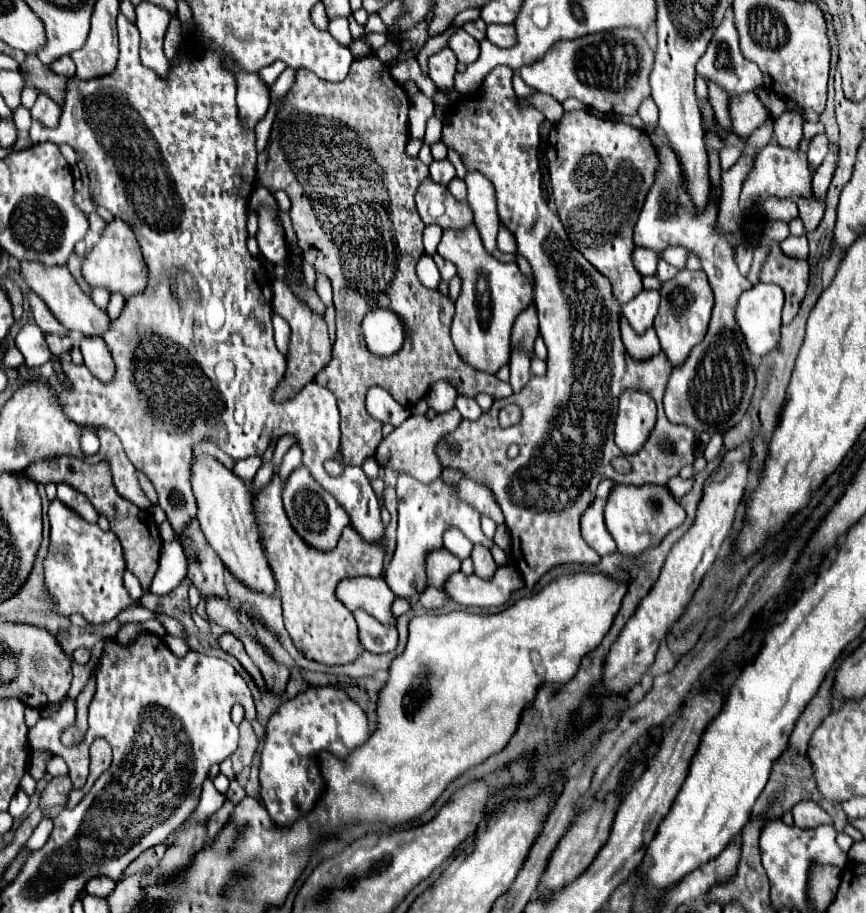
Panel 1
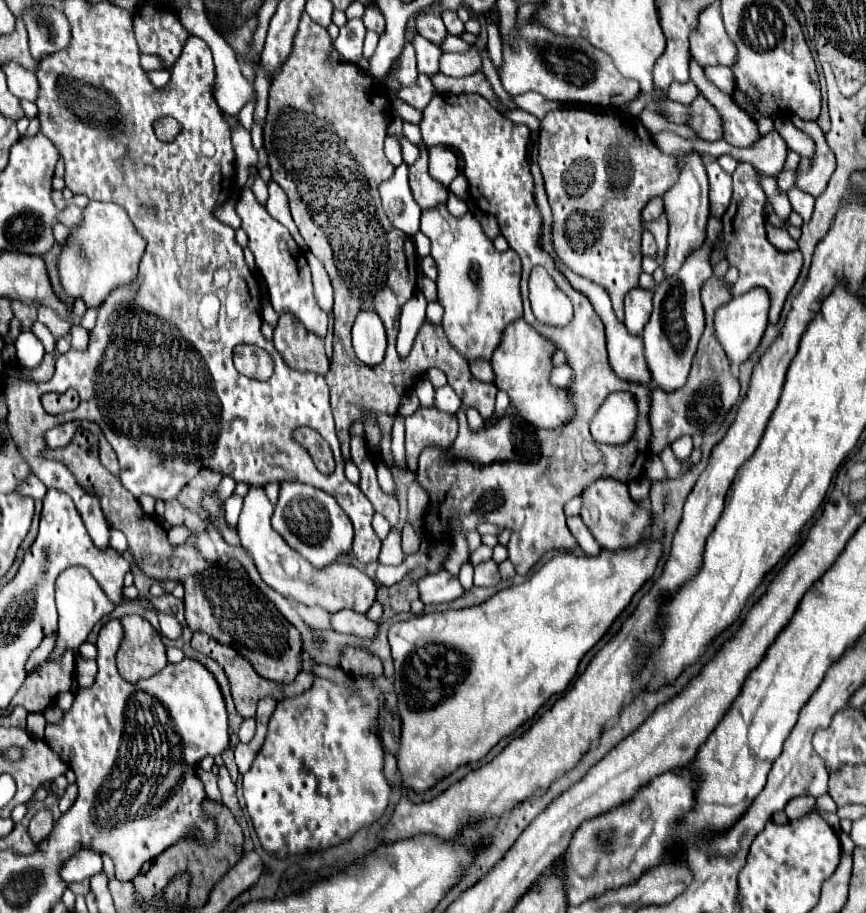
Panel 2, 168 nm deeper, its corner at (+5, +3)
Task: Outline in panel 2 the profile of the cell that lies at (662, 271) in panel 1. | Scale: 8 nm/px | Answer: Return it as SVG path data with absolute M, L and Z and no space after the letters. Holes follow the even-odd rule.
M664 210L662 215L654 222L646 224L644 227L649 229L656 240L657 244L657 257L656 260L659 265L662 264L667 250L668 243L668 220L666 218L666 211Z

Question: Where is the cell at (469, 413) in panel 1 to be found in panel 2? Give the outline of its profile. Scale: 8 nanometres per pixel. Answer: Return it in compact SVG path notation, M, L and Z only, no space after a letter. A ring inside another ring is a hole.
M442 386L434 390L434 408L446 412L446 414L456 414L456 410L462 406L460 398L450 386Z

